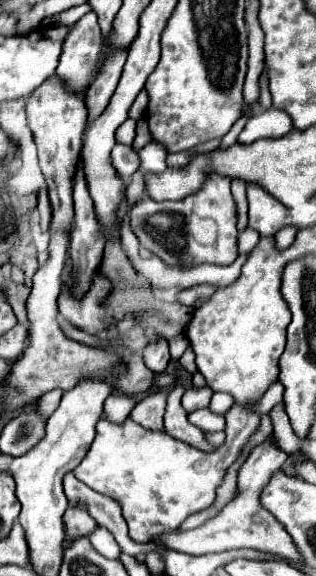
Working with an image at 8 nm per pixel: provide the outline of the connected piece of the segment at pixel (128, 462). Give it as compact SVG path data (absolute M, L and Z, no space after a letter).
M233 405L225 413L225 443L207 453L167 433L149 431L133 419L119 425L101 419L89 453L73 473L93 491L119 501L129 523L129 537L135 543L149 543L153 537L177 531L189 515L207 509L215 501L215 491L223 483L227 469L237 461L257 429L259 415L249 413L249 405Z

